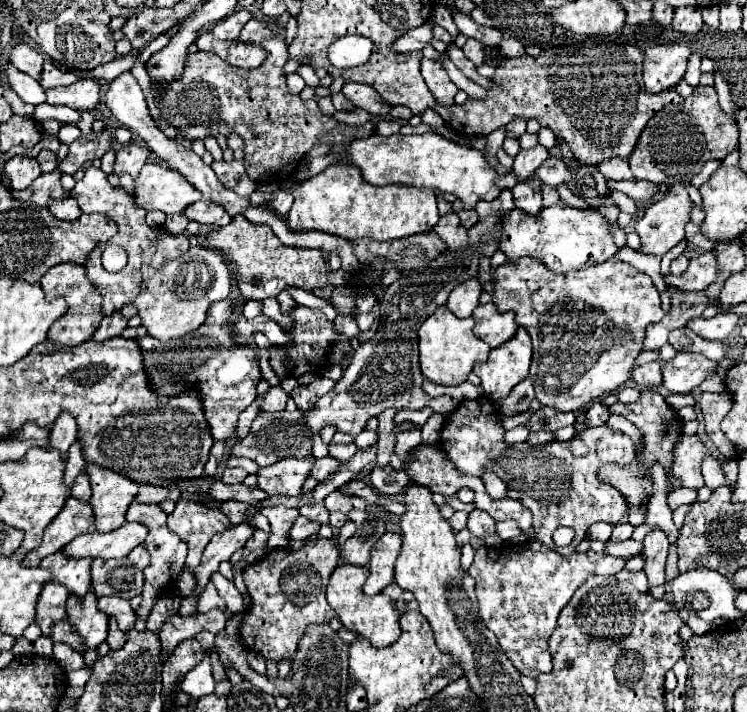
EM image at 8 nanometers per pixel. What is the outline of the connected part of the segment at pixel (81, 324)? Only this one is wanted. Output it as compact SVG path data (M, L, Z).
M73 262L57 264L51 270L47 270L47 274L41 278L41 288L43 288L47 300L53 300L53 298L61 296L69 304L67 312L63 314L63 318L59 318L55 322L55 326L51 326L47 338L55 340L57 346L77 346L77 344L81 344L85 340L91 340L93 332L101 324L103 310L101 310L101 294L91 284L91 280L87 278L85 266L79 266L79 264L73 264Z

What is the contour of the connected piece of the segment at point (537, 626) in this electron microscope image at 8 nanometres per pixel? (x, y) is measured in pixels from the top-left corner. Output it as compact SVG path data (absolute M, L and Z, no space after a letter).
M523 542L517 546L499 548L479 548L475 550L475 560L469 572L475 578L477 606L483 624L495 632L501 650L509 656L513 666L529 678L537 678L551 670L551 654L547 648L547 638L557 626L557 616L563 606L571 600L573 592L591 574L617 574L625 568L625 560L595 554L593 550L583 554L563 556L541 542Z

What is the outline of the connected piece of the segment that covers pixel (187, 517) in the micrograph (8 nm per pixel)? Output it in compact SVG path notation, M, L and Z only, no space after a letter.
M181 500L175 508L173 514L169 514L167 520L169 528L187 542L189 546L189 559L186 559L185 565L194 573L195 566L199 566L201 554L205 546L209 544L211 536L231 528L229 518L217 510L217 508L201 508L193 502Z

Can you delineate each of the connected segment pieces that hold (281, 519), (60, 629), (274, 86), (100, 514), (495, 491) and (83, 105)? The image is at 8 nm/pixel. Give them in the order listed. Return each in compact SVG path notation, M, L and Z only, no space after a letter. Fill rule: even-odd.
M271 506L271 508L261 508L261 514L265 514L271 522L271 536L267 548L287 548L289 540L285 534L291 530L295 518L299 516L297 508L285 508L285 506Z
M57 622L55 624L55 630L53 630L53 634L51 634L51 640L53 642L63 642L63 644L67 644L67 646L71 646L73 650L77 650L81 656L85 656L85 648L83 648L83 638L71 628L71 624L69 622Z
M277 28L275 36L261 42L261 46L269 56L267 62L255 70L231 66L211 52L199 50L189 54L187 74L165 90L163 100L155 100L161 118L179 130L183 144L191 144L197 138L203 140L211 134L223 148L223 158L233 160L233 152L227 148L227 136L235 132L245 140L243 166L249 178L259 184L279 184L299 170L301 160L313 144L327 142L341 146L353 138L367 138L375 132L375 122L345 126L333 116L325 116L317 100L303 102L301 96L289 92L287 76L283 72L283 66L289 60L285 28Z
M87 466L91 478L93 498L91 506L95 510L95 526L99 532L111 532L125 522L125 514L133 498L137 496L139 482L133 482L129 476L117 474L103 466Z
M485 470L483 476L481 476L481 480L483 480L487 492L489 492L493 498L503 498L503 494L507 492L505 482L503 482L499 476L495 476L491 470Z
M79 80L75 86L51 88L47 92L47 102L53 106L69 106L73 110L93 110L101 102L101 84L97 80Z

